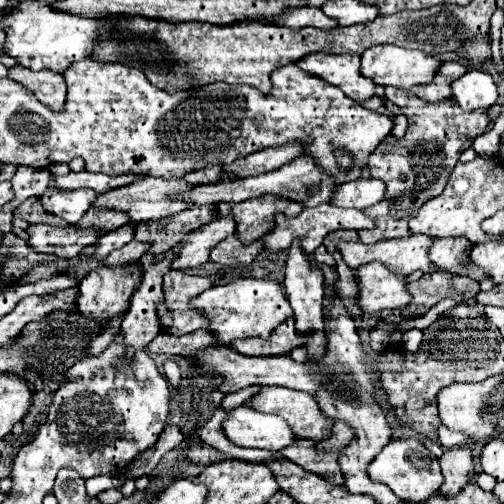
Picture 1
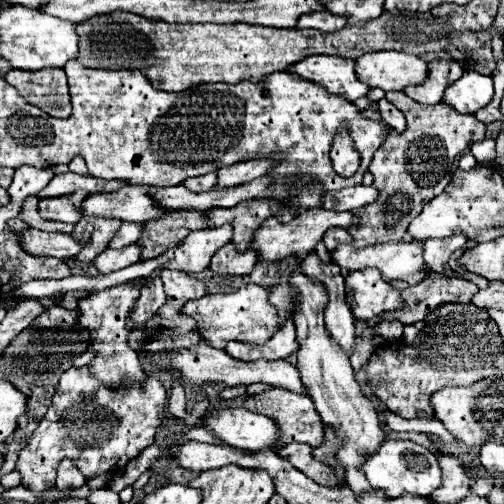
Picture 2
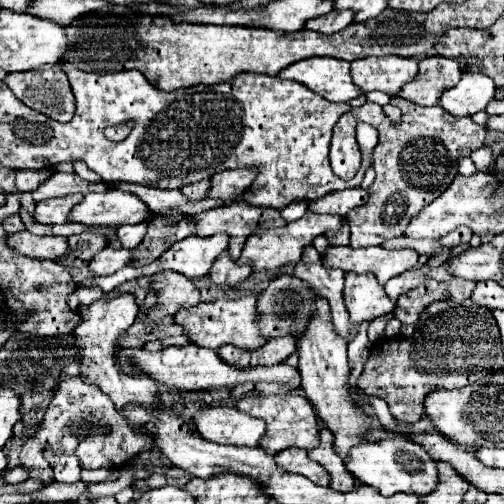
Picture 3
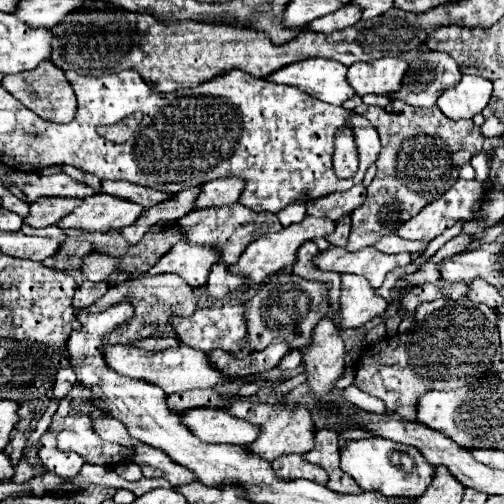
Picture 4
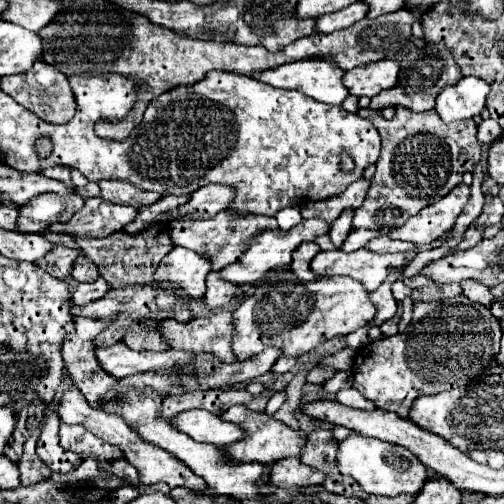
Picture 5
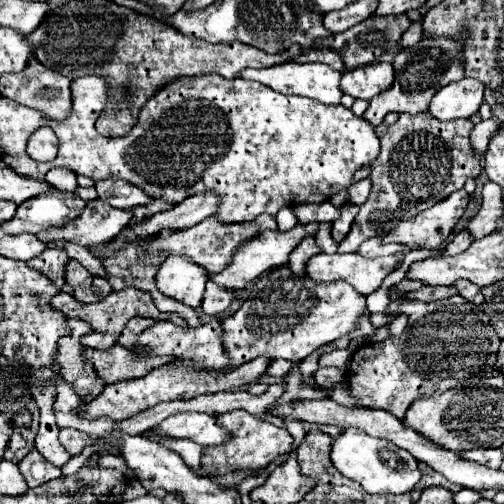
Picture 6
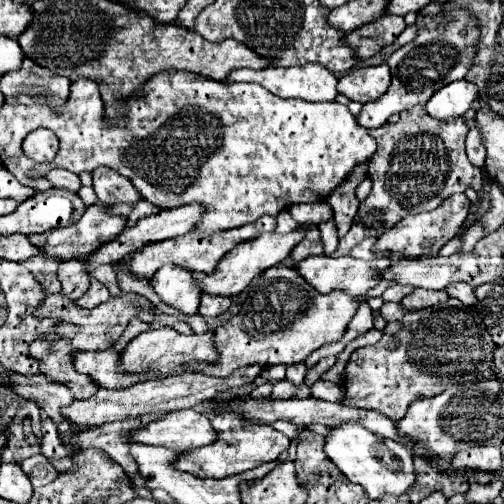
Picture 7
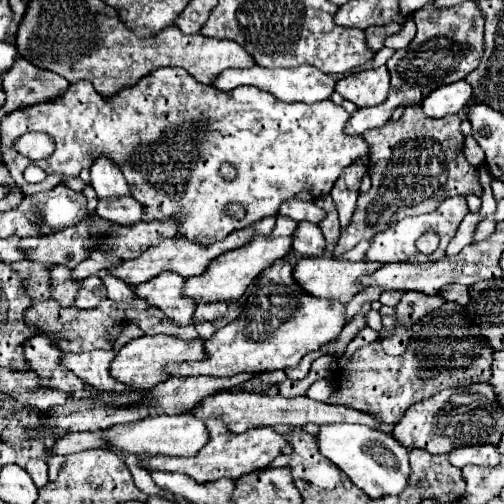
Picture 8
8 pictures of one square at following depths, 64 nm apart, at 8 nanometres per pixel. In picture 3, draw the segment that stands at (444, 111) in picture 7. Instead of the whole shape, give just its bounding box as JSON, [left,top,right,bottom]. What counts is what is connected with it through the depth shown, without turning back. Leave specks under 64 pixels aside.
[440,74,496,116]

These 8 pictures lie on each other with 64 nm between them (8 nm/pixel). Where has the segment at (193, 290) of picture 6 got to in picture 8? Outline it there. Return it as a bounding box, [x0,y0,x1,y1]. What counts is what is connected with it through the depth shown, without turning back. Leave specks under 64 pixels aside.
[136,272,196,326]

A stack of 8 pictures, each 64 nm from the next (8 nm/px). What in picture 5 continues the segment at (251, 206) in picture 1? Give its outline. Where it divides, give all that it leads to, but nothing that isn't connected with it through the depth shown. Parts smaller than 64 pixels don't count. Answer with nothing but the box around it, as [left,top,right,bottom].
[168,210,278,270]

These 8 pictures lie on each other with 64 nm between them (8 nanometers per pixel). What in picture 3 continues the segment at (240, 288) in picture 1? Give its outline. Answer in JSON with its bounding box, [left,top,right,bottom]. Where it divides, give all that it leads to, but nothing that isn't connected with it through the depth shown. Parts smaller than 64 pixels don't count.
[174,294,266,350]

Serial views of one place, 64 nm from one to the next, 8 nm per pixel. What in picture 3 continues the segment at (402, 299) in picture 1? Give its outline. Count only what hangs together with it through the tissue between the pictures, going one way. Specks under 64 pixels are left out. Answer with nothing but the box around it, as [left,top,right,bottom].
[344,272,394,324]

